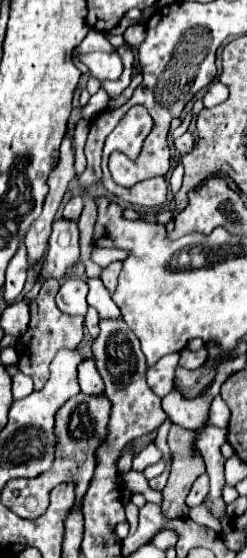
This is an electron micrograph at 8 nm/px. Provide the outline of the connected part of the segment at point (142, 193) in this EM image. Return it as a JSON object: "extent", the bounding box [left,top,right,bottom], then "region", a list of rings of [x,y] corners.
{"extent":[101,147,167,207],"region":[[[105,147],[103,149],[103,177],[101,183],[105,185],[105,189],[109,193],[113,193],[119,199],[125,199],[133,205],[141,205],[141,207],[159,207],[165,203],[167,197],[167,181],[165,179],[147,179],[145,183],[137,183],[133,187],[121,187],[111,179],[111,173],[107,169],[107,159],[111,155],[113,147]]]}

